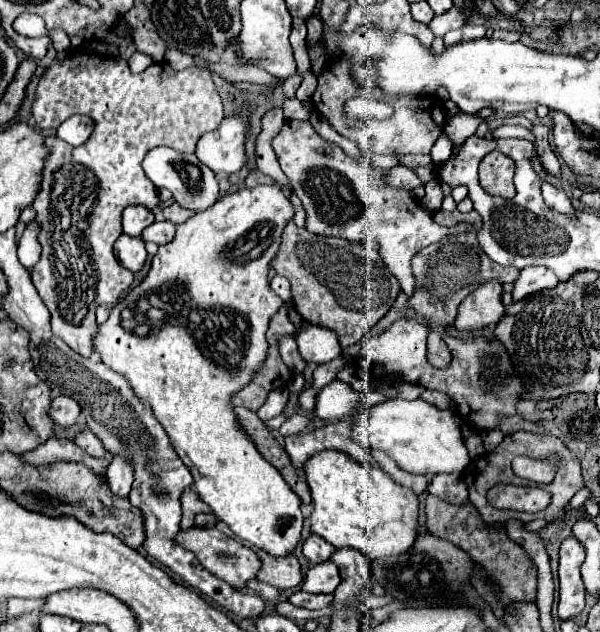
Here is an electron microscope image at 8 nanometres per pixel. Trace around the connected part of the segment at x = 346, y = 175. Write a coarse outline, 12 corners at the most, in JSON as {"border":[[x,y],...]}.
{"border":[[307,121],[273,139],[315,235],[375,237],[407,297],[451,235]]}

